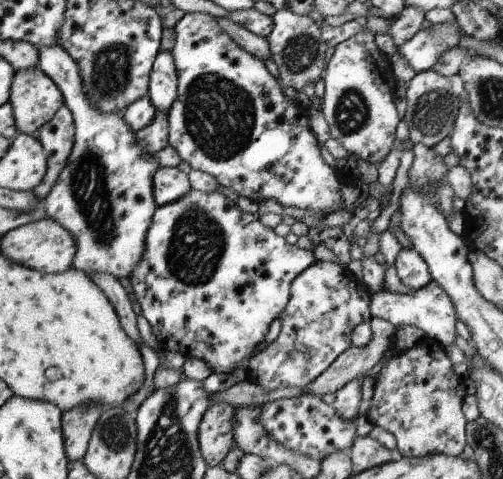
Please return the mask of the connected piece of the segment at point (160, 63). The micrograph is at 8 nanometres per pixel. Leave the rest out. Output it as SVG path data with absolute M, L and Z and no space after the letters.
M160 51L157 54L149 76L149 94L147 97L158 113L167 116L177 97L176 67L170 52Z

